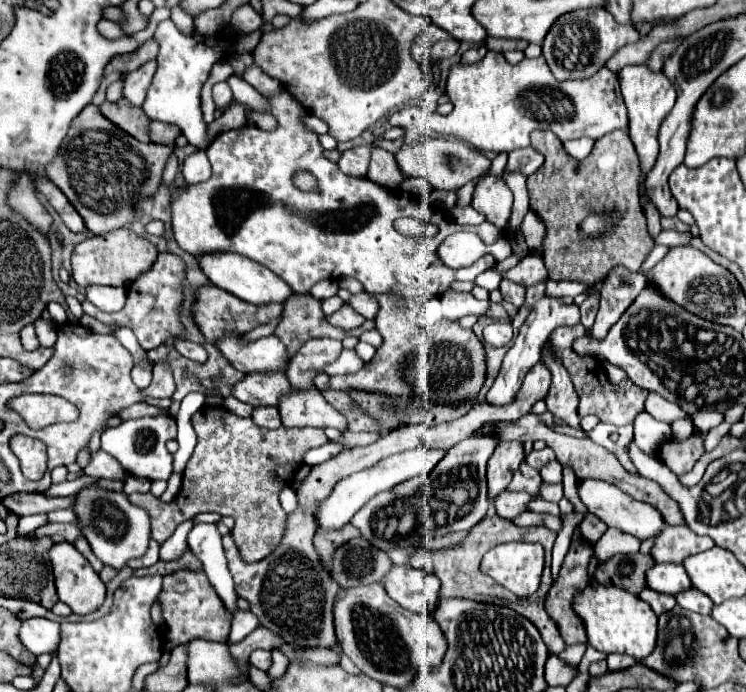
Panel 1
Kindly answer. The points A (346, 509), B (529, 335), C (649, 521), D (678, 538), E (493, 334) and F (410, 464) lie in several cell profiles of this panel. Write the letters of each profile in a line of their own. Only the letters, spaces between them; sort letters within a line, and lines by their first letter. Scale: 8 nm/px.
A F
B
C
D
E

